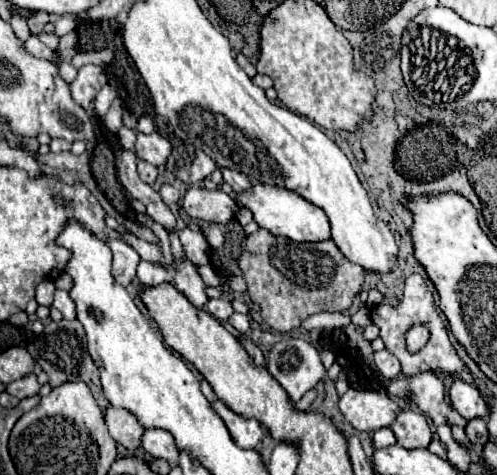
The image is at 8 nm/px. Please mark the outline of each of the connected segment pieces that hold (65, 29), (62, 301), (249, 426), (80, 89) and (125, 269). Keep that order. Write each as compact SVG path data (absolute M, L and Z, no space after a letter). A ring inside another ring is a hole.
M64 14L64 16L58 16L56 22L54 22L54 34L56 36L64 36L68 34L70 30L76 28L76 20L72 14Z
M56 290L56 294L54 294L54 306L62 312L62 316L66 320L74 320L76 318L74 300L70 300L70 294L66 290Z
M216 400L214 404L212 404L212 408L220 414L220 418L224 420L224 424L228 426L228 430L230 430L230 434L232 434L232 438L234 438L234 442L238 444L238 446L242 446L242 448L256 448L256 446L260 446L260 442L262 442L262 438L264 438L264 428L262 428L262 424L258 422L258 420L254 420L254 418L244 418L244 416L240 416L240 414L236 414L236 412L232 412L224 402L220 402L220 400Z
M86 64L78 70L78 76L76 80L70 84L70 90L72 90L72 98L88 108L88 104L96 98L96 94L100 92L102 84L106 84L106 76L104 76L104 70L100 66L94 66L94 64Z
M106 240L106 244L114 254L114 262L112 262L114 278L122 286L128 286L136 276L136 266L140 262L138 252L132 246L128 246L124 240Z

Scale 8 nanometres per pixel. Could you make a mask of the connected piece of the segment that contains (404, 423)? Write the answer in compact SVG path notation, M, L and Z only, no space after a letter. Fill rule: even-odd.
M416 408L402 410L390 428L396 436L398 446L408 448L408 450L428 448L430 438L432 438L432 430L428 426L428 420Z

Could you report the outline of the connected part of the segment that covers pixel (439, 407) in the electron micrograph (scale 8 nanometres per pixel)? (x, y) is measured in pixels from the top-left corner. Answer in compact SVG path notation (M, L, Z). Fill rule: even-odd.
M422 372L410 378L392 380L388 386L388 392L400 398L410 396L412 404L418 406L424 414L428 414L434 426L442 426L448 422L460 428L466 426L466 420L446 400L444 384L434 372Z

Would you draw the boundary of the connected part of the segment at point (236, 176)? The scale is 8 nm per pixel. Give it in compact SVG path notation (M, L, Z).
M224 168L222 174L224 174L224 182L228 182L234 192L248 192L252 188L252 182L244 174L240 174L240 172Z

